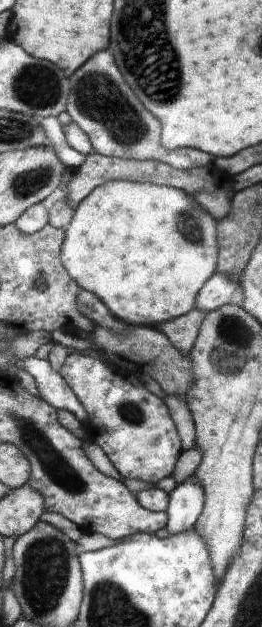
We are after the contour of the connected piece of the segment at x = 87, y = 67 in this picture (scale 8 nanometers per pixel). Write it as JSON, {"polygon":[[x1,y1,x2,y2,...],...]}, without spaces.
{"polygon":[[108,48,100,50,69,78,65,111,88,135,94,152,137,161,152,159,186,170,212,164,214,157,204,151,191,148,171,151,163,146,162,123,134,96,110,52]]}

